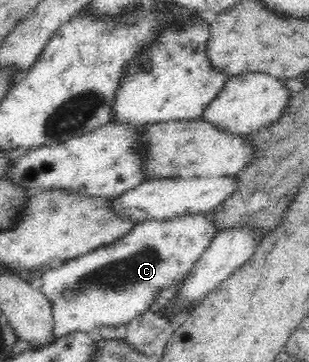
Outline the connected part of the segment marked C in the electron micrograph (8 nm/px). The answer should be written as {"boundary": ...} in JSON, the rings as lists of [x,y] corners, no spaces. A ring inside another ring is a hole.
{"boundary":[[[207,213],[185,214],[185,216],[171,218],[171,220],[149,220],[143,222],[143,224],[135,225],[124,237],[119,238],[119,240],[111,244],[99,247],[97,250],[92,250],[80,257],[64,261],[59,268],[45,267],[41,274],[43,284],[41,284],[39,289],[49,299],[50,307],[52,308],[54,320],[53,334],[55,338],[69,336],[69,334],[73,334],[73,332],[89,332],[95,334],[97,328],[119,328],[119,326],[127,325],[131,320],[139,318],[139,316],[149,310],[151,304],[155,302],[155,298],[159,296],[161,288],[167,288],[167,286],[171,286],[171,284],[175,284],[175,282],[181,281],[184,278],[193,264],[197,262],[197,259],[206,251],[206,248],[211,244],[213,238],[216,237],[217,232],[219,232],[219,230],[216,230],[214,220],[212,220]]]}

